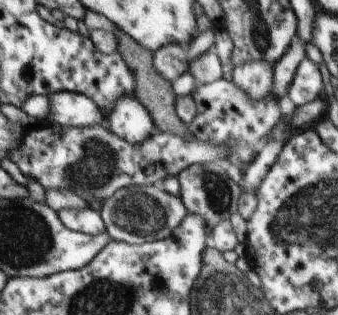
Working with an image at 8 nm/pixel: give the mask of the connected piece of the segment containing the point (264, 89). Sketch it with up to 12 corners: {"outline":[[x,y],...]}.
{"outline":[[274,64],[233,68],[233,82],[253,100],[272,92]]}

